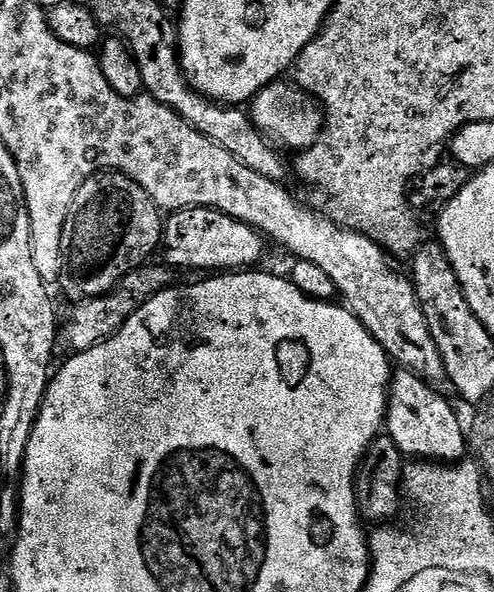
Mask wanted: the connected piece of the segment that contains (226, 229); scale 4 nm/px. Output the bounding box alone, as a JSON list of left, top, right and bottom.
[164,209,263,271]

